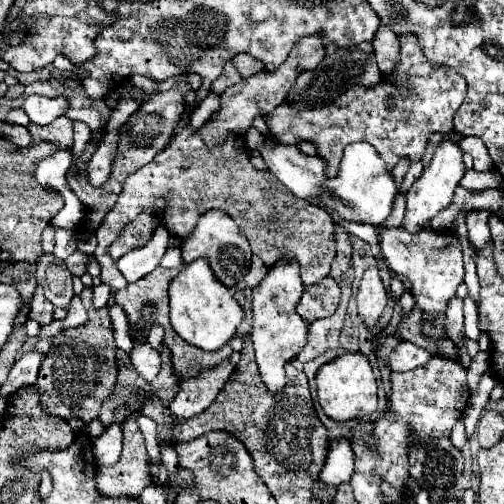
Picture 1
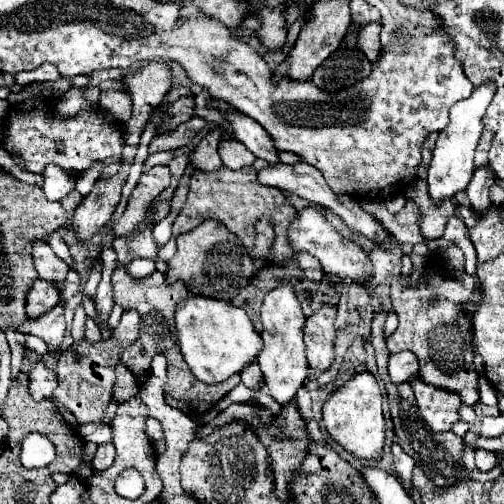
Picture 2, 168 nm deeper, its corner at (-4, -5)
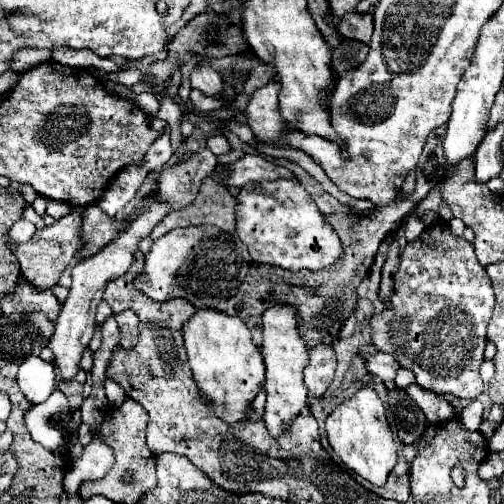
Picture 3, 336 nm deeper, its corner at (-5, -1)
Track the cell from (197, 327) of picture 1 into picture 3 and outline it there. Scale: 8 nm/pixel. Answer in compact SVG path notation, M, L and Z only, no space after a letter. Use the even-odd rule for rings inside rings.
M201 308L183 324L183 340L193 378L201 394L213 402L213 412L225 422L245 418L247 406L253 402L265 380L261 348L253 344L251 330L245 322L239 316Z

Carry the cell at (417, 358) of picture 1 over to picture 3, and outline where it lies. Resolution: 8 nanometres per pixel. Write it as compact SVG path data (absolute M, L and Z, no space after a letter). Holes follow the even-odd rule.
M377 352L375 356L367 358L367 372L379 376L383 382L393 382L399 368L401 366L395 360L395 356L391 356L387 352Z

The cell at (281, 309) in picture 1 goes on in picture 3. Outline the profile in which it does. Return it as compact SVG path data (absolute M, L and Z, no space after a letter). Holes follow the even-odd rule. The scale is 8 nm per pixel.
M271 304L263 312L263 358L265 358L265 422L271 436L279 436L285 422L295 418L307 406L307 388L303 382L303 370L307 366L309 348L303 344L303 338L297 328L297 308L291 304Z

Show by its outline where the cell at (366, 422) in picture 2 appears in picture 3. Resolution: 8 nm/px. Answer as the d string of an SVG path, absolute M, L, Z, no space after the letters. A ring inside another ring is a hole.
M363 386L355 392L349 400L339 404L325 422L327 438L331 448L339 454L345 466L355 470L359 476L367 478L369 482L383 486L389 472L397 462L397 446L393 442L393 434L385 416L383 402L379 400L377 392L371 386Z

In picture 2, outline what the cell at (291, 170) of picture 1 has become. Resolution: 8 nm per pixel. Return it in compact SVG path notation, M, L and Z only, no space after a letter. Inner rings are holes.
M238 110L224 114L224 118L230 122L234 138L240 140L256 158L262 158L268 164L278 164L278 152L274 148L274 142L256 120L248 118Z

